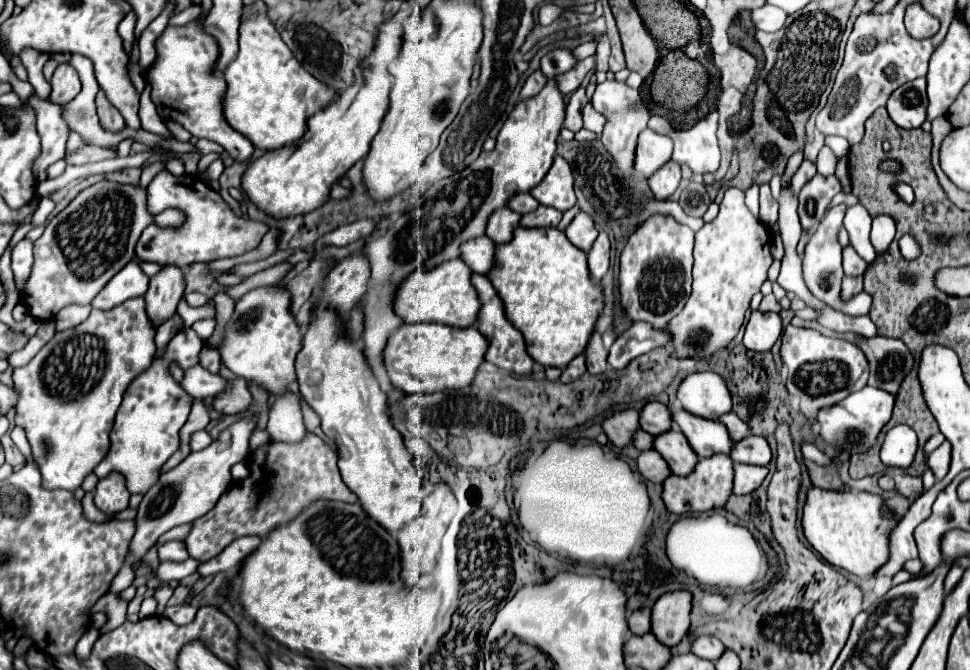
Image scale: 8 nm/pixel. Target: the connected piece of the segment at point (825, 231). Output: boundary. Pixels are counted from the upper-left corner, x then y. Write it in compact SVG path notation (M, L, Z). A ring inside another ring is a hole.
M845 203L838 204L837 206L834 206L834 208L831 208L826 214L826 218L824 218L820 226L818 226L818 230L816 230L816 232L814 232L812 236L810 236L810 240L808 240L808 244L806 244L806 254L804 254L804 282L806 282L806 286L808 286L808 290L810 290L810 292L812 292L812 294L814 294L816 298L814 298L814 296L812 296L812 298L804 298L804 302L806 302L806 304L808 304L810 308L816 308L816 310L822 310L822 308L828 308L826 304L830 304L832 308L836 308L836 310L840 310L840 312L843 312L845 314L848 314L851 316L861 316L861 315L867 315L868 312L870 312L870 304L872 304L872 300L870 300L870 294L866 294L866 292L862 292L862 278L852 278L852 276L846 276L846 278L844 278L844 270L842 270L842 246L840 246L840 242L838 242L838 230L840 230L840 228L842 228L843 226L843 220L844 220L844 216L846 214L847 208L848 206ZM842 278L844 278L844 284L842 284L842 300L850 300L850 302L846 302L846 304L844 304L844 302L840 302L840 282L842 282Z

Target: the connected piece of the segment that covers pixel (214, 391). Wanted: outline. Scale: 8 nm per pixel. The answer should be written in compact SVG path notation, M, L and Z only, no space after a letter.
M194 366L184 372L184 380L180 382L180 386L192 398L200 400L200 398L214 398L214 396L226 392L226 388L230 388L230 380L222 378L220 374L206 372L206 368L202 368L202 366Z

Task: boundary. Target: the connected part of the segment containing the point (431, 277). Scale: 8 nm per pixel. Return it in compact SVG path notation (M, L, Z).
M450 260L440 264L430 272L414 272L410 278L400 286L394 310L404 322L440 322L456 328L468 328L478 322L480 312L480 298L472 284L472 270L462 260Z

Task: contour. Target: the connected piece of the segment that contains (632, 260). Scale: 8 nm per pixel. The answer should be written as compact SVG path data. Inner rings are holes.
M650 216L628 238L620 256L620 300L630 320L650 322L654 328L664 328L686 304L692 284L692 248L694 232L688 226L678 224L672 216Z

